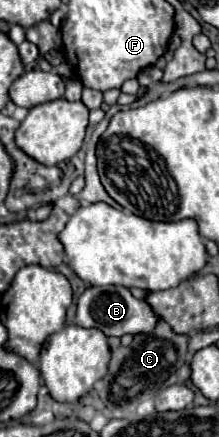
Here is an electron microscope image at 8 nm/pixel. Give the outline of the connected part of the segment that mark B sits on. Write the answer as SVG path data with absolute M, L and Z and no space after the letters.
M107 285L107 287L89 287L77 301L77 325L81 327L97 327L101 329L107 337L121 337L125 333L137 335L137 333L151 333L159 317L153 313L153 309L141 301L135 299L129 289L117 287L117 285Z

